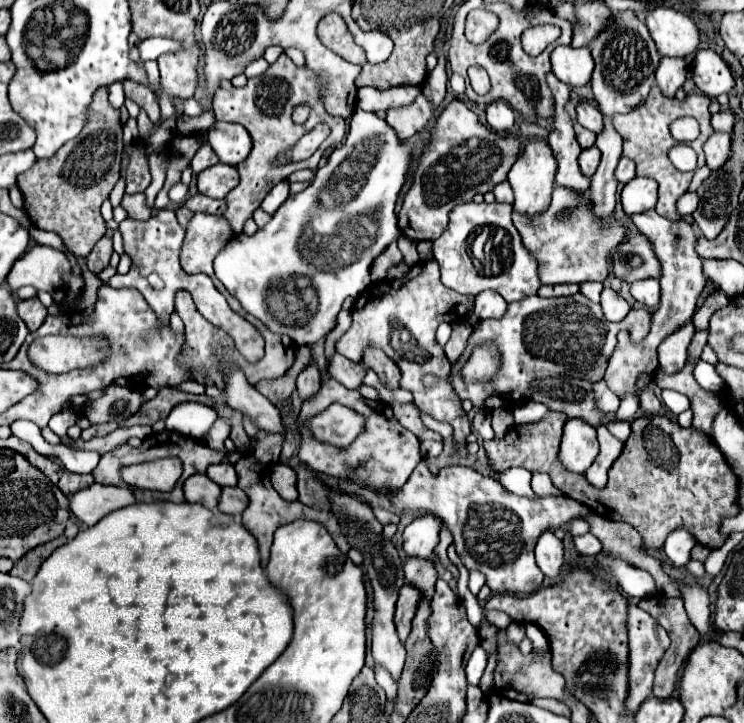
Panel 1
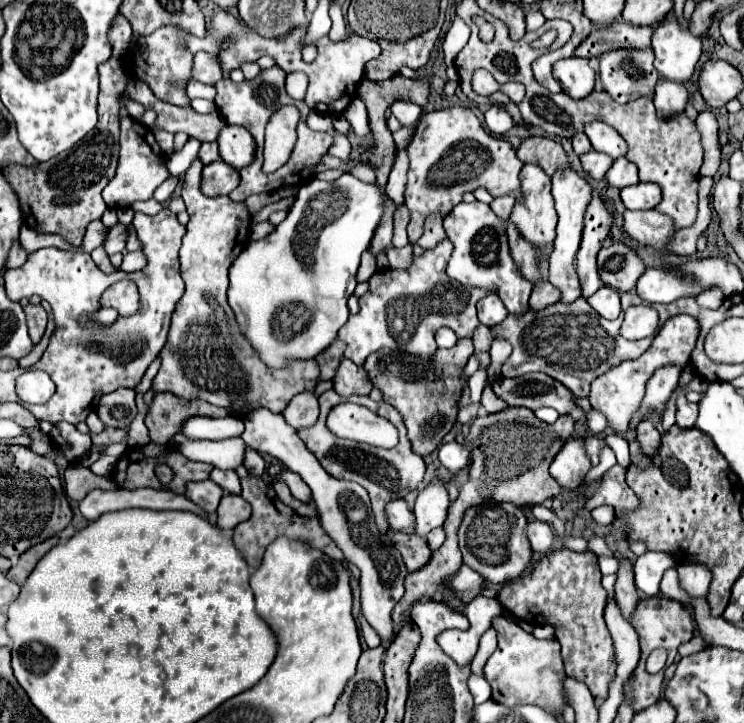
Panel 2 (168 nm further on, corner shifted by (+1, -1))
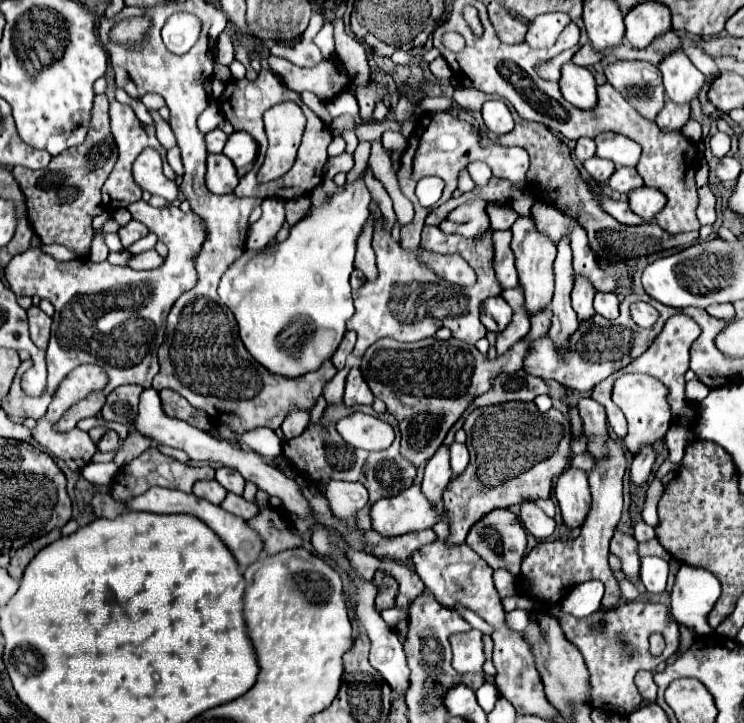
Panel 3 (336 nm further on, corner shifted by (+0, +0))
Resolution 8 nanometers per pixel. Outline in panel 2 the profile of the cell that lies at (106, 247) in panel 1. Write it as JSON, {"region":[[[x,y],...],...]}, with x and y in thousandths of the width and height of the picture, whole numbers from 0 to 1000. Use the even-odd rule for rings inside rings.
{"region":[[[159,308],[156,314],[145,320],[142,333],[140,333],[140,347],[142,353],[153,353],[153,350],[164,350],[167,342],[169,342],[169,314]]]}

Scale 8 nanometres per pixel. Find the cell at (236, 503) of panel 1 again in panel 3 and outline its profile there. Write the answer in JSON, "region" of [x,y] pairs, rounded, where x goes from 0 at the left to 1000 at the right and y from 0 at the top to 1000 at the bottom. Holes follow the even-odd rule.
{"region":[[[305,683],[305,689],[300,692],[297,700],[305,708],[310,708],[327,719],[335,719],[335,716],[348,711],[348,700],[343,694],[332,694],[327,686],[319,686],[319,683]]]}

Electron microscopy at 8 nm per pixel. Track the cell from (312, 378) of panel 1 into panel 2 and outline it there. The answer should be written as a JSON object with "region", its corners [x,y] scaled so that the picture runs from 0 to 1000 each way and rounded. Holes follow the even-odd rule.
{"region":[[[409,541],[398,549],[392,549],[392,555],[387,557],[387,563],[382,566],[382,580],[387,588],[392,588],[395,593],[403,591],[417,591],[425,585],[427,580],[427,549],[422,541]]]}

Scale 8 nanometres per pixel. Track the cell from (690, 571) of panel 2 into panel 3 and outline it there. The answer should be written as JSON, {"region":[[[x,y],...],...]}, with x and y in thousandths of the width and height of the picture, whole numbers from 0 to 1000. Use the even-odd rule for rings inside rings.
{"region":[[[918,780],[902,819],[902,852],[937,877],[956,877],[950,852],[966,822],[969,808],[953,788]]]}

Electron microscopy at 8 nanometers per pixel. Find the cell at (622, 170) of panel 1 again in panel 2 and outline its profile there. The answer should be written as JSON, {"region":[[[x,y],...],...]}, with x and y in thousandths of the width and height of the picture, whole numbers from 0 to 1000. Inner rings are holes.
{"region":[[[833,217],[823,225],[823,231],[817,234],[815,239],[815,250],[823,256],[823,259],[831,259],[831,261],[839,261],[844,256],[855,256],[858,253],[858,231],[852,225],[847,225],[844,220]]]}

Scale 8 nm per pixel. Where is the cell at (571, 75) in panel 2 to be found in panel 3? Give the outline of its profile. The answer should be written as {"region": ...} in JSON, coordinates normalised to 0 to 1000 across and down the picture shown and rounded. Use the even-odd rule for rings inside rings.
{"region":[[[762,86],[754,97],[754,130],[757,136],[770,144],[778,152],[797,152],[802,144],[802,119],[797,102],[784,94],[773,91],[770,86]]]}

